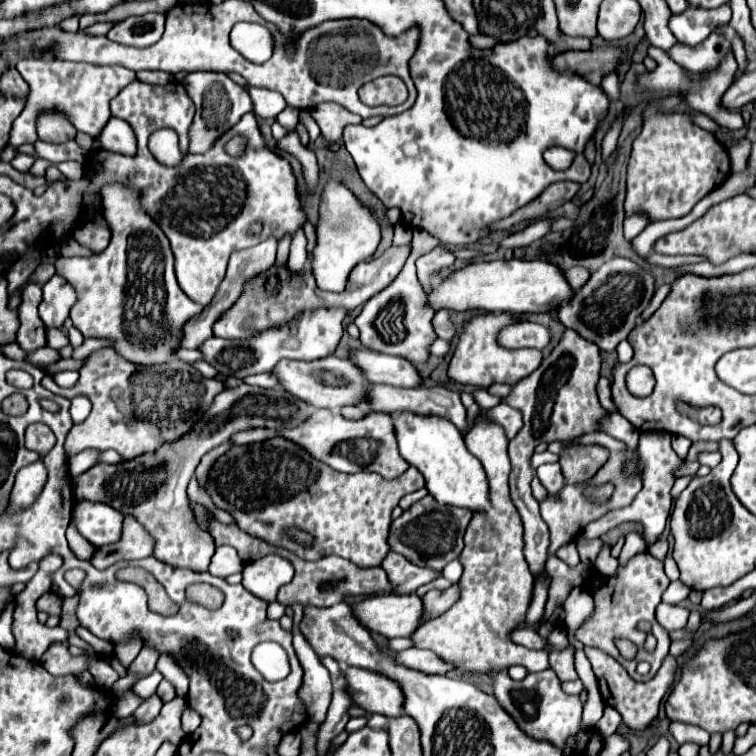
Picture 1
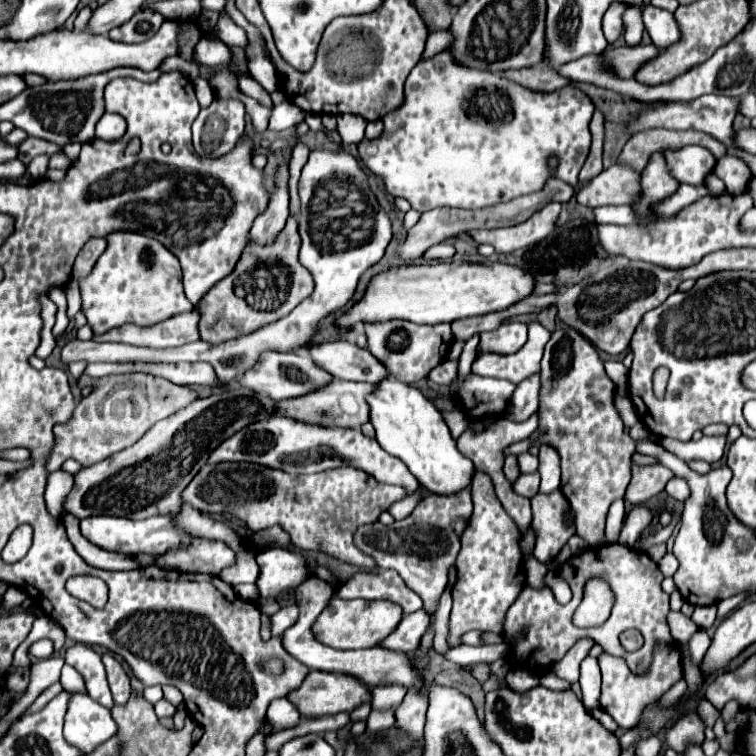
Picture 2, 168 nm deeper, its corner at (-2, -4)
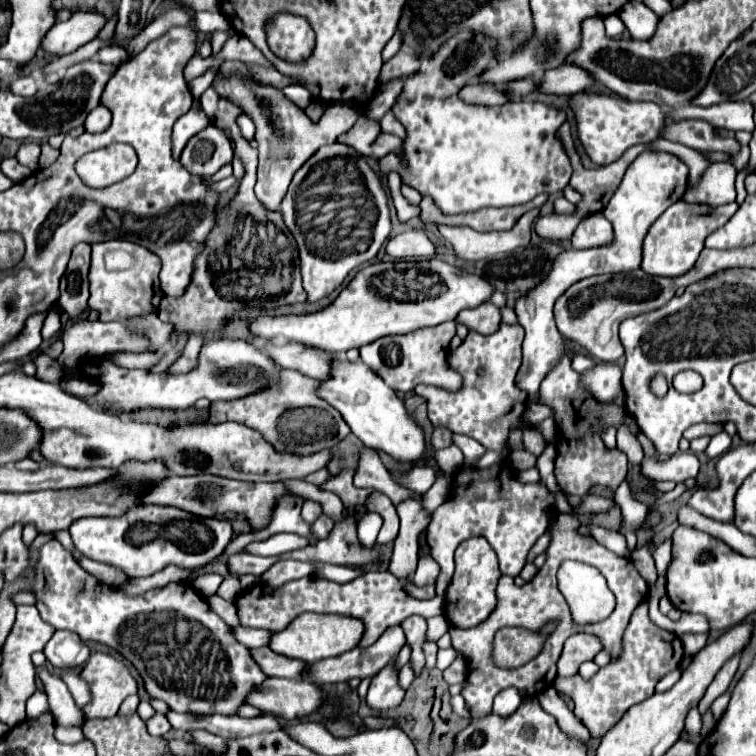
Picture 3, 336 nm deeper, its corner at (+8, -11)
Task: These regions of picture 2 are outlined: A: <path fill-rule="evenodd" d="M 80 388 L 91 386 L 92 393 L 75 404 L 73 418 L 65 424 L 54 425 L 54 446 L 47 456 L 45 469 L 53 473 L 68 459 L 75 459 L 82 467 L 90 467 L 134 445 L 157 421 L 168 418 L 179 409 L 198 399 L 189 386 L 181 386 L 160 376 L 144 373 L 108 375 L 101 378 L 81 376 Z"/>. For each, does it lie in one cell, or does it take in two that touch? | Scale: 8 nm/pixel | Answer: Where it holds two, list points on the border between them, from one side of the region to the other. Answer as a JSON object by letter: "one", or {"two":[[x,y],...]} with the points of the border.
{"A":"one"}

